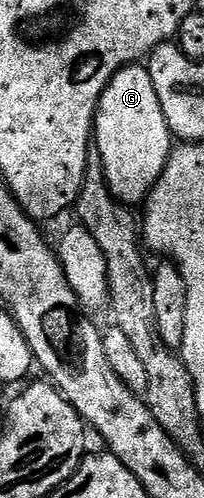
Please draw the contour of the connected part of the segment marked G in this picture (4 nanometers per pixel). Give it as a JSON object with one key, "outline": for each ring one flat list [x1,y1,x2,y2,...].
{"outline":[[149,66,125,67,108,81,98,102,92,139,113,195,127,205,141,204,164,173,172,150,170,126,160,109]]}

